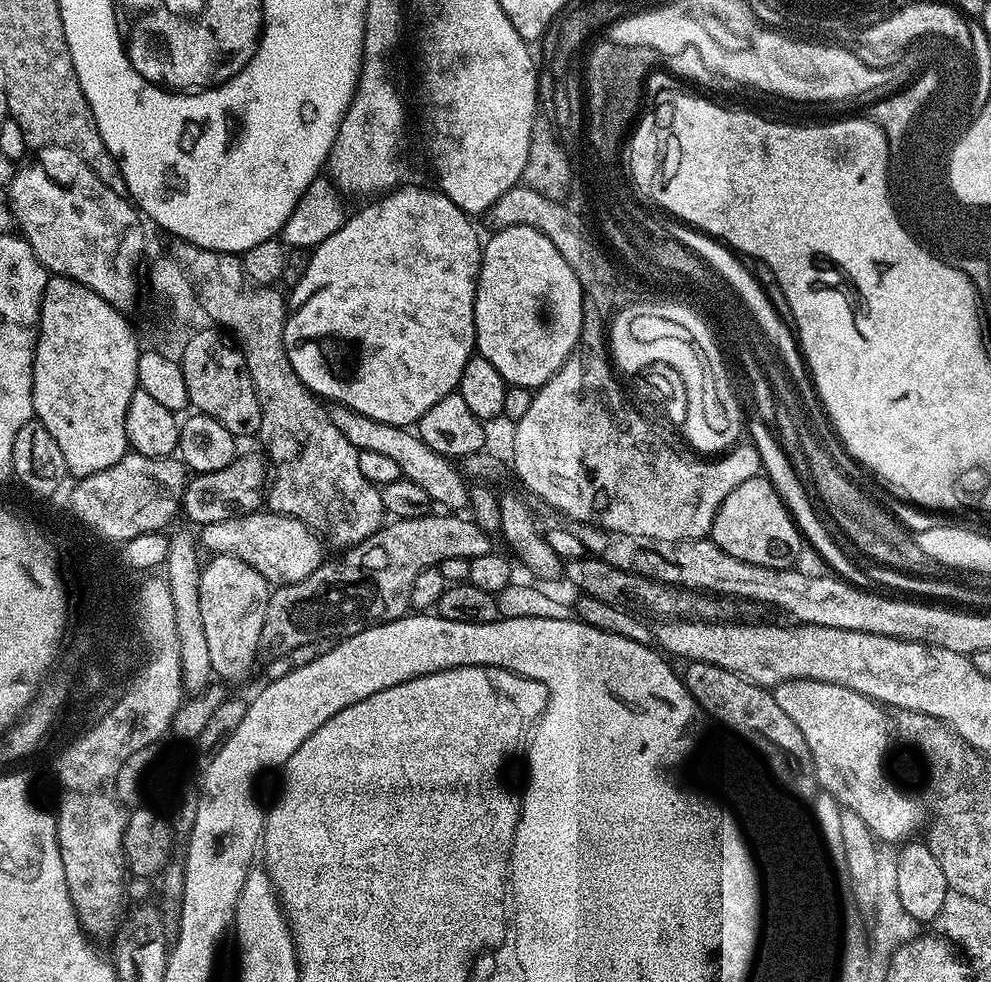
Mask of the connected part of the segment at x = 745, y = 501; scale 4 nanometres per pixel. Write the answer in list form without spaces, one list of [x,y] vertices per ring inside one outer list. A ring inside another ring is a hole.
[[[763,474],[748,478],[742,486],[734,486],[734,490],[726,494],[726,502],[722,502],[712,523],[710,539],[726,550],[726,554],[742,558],[742,562],[754,562],[754,566],[771,568],[793,567],[802,549],[800,529],[788,513],[778,490]]]

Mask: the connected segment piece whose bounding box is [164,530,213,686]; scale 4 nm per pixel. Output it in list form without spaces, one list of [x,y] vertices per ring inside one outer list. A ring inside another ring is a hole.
[[[180,530],[171,533],[168,539],[167,558],[164,563],[164,576],[171,590],[172,605],[175,607],[177,641],[180,645],[180,661],[183,663],[185,683],[204,686],[212,676],[212,663],[207,653],[206,634],[202,629],[202,614],[198,605],[198,582],[202,560],[199,560],[198,540],[195,533]]]

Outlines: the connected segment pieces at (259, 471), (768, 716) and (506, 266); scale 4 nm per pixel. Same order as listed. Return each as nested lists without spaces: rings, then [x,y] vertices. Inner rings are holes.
[[[237,455],[226,470],[214,470],[193,475],[184,485],[183,515],[188,515],[196,526],[222,522],[238,514],[254,512],[261,507],[266,496],[266,460],[263,455]]]
[[[691,661],[685,668],[687,670],[683,671],[682,679],[701,711],[719,716],[728,726],[735,727],[740,735],[746,731],[755,732],[757,737],[770,741],[781,753],[790,754],[808,776],[814,774],[810,746],[807,746],[802,730],[783,713],[773,691],[750,683],[744,676],[734,674],[733,671],[711,666],[709,663]]]
[[[510,226],[509,228],[493,231],[491,235],[492,237],[489,240],[487,237],[486,243],[483,245],[480,257],[480,276],[476,280],[476,297],[474,298],[476,352],[484,356],[486,362],[490,362],[490,366],[494,366],[494,370],[498,370],[498,374],[502,374],[505,384],[514,388],[535,390],[542,387],[568,361],[568,357],[572,355],[572,351],[576,348],[576,343],[580,341],[586,319],[586,313],[584,313],[584,303],[586,304],[584,287],[580,285],[580,280],[574,274],[574,270],[570,270],[570,262],[566,262],[566,258],[562,258],[562,254],[558,254],[558,246],[554,246],[554,242],[550,242],[550,238],[546,238],[546,234],[542,234],[530,226]]]

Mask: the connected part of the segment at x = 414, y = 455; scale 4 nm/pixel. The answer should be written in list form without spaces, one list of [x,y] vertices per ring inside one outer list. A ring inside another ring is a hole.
[[[336,406],[331,409],[332,421],[338,430],[346,437],[346,442],[354,446],[357,452],[375,450],[378,454],[391,458],[397,464],[403,479],[415,482],[422,486],[426,494],[430,494],[433,505],[442,507],[449,513],[456,514],[469,507],[469,481],[460,477],[460,472],[455,468],[449,457],[438,454],[426,446],[426,442],[415,431],[407,427],[399,428],[386,422],[378,422],[374,418],[366,418],[353,411],[352,408]]]

